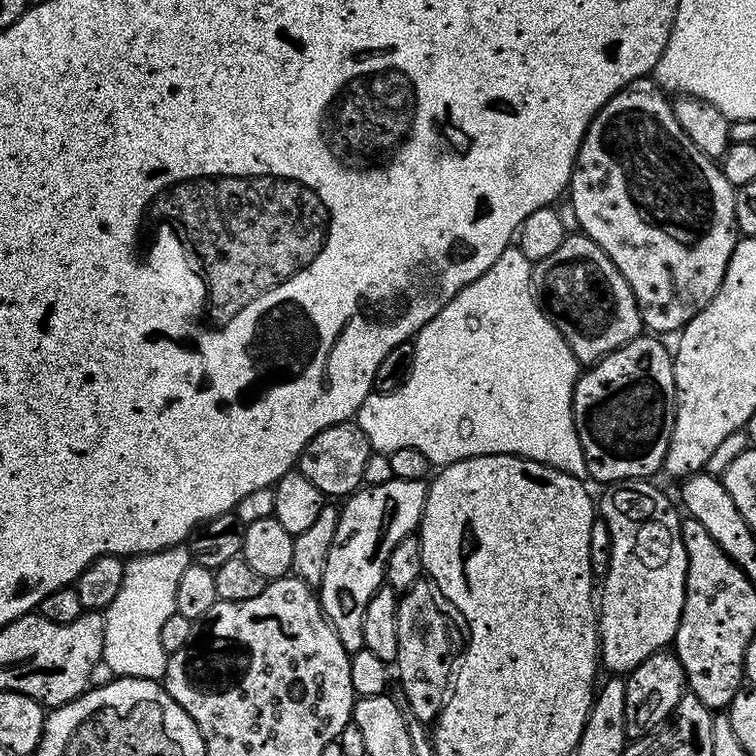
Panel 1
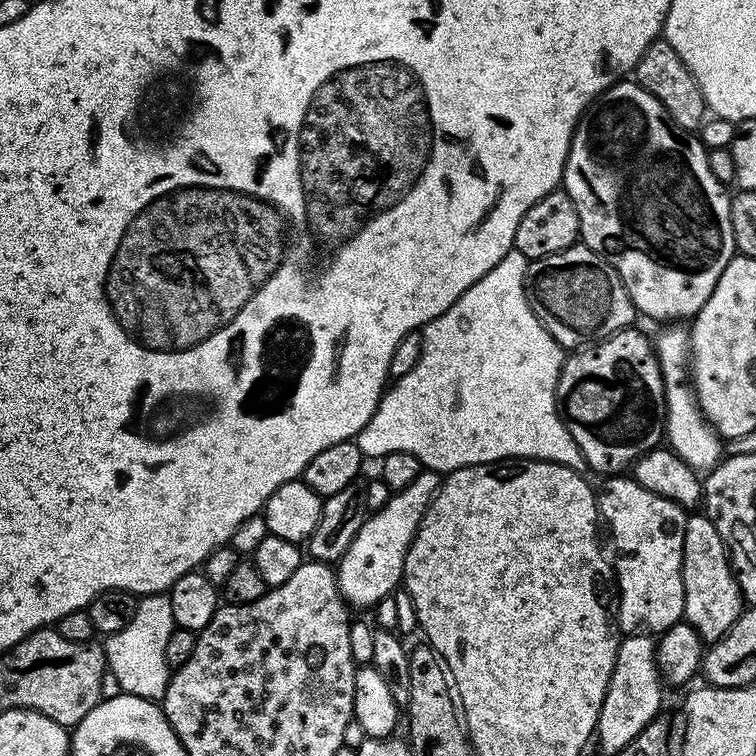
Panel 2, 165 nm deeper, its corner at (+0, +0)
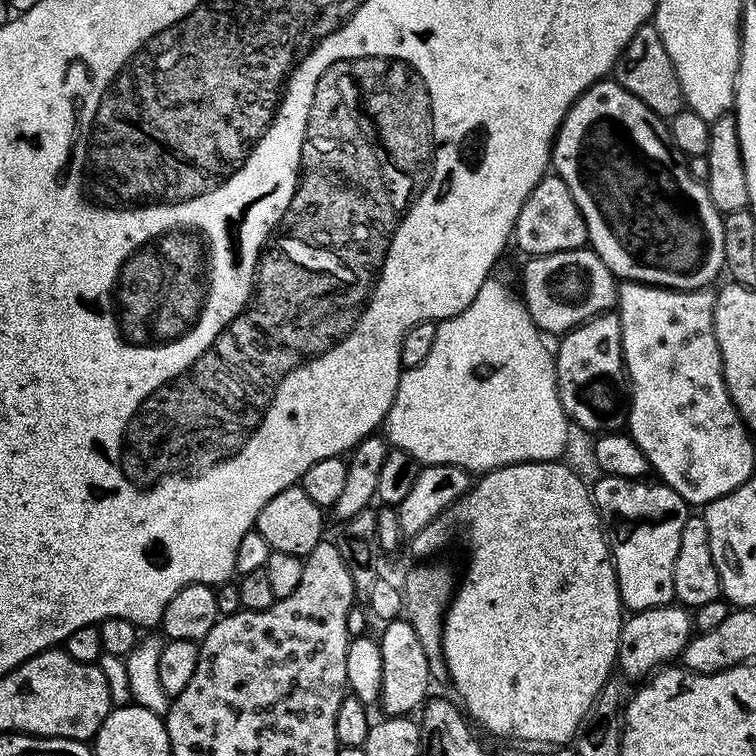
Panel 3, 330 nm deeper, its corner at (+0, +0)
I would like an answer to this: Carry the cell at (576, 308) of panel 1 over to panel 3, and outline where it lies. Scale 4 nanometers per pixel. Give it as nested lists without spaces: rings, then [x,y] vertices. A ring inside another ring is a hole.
[[[591,247],[575,248],[558,254],[533,256],[525,259],[524,293],[522,299],[528,313],[541,333],[571,332],[601,312],[607,312],[617,303],[618,280],[611,270],[598,258]]]

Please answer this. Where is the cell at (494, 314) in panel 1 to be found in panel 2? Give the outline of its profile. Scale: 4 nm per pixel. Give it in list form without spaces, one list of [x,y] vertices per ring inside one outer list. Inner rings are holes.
[[[515,250],[508,252],[506,258],[502,258],[502,262],[498,262],[498,266],[494,266],[494,270],[490,270],[490,274],[478,278],[478,282],[474,282],[474,286],[470,286],[470,290],[466,290],[466,294],[462,294],[462,298],[458,298],[454,302],[454,306],[450,306],[450,310],[446,310],[438,318],[434,318],[429,324],[424,325],[422,329],[424,345],[422,346],[422,354],[418,358],[418,366],[414,366],[414,370],[410,370],[410,374],[395,381],[385,391],[380,398],[380,405],[376,407],[370,418],[370,422],[366,422],[366,426],[362,426],[360,433],[354,437],[354,443],[364,457],[383,458],[386,454],[405,452],[406,454],[414,454],[414,458],[418,458],[418,462],[425,469],[441,474],[447,474],[456,468],[465,468],[475,464],[508,462],[513,458],[545,460],[577,470],[585,467],[582,450],[578,450],[578,442],[574,442],[570,430],[566,430],[564,419],[560,417],[560,411],[556,408],[556,387],[566,359],[566,352],[560,347],[560,343],[545,330],[542,322],[530,306],[528,295],[524,289],[524,275],[529,263],[529,260],[521,252]]]

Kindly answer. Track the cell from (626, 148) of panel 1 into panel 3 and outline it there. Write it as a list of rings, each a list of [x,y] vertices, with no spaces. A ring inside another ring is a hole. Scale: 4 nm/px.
[[[605,78],[598,81],[594,86],[590,86],[572,103],[572,109],[566,114],[566,118],[561,122],[560,128],[556,132],[556,140],[552,144],[550,164],[555,175],[560,176],[562,182],[566,182],[566,186],[570,186],[570,194],[578,197],[580,211],[590,214],[588,220],[590,247],[592,251],[598,254],[598,258],[602,258],[602,262],[606,262],[606,266],[611,270],[613,276],[623,278],[628,282],[674,288],[677,292],[696,292],[700,288],[712,286],[712,283],[719,278],[720,272],[722,276],[725,271],[724,217],[714,206],[714,202],[708,193],[708,185],[702,182],[694,182],[694,178],[690,178],[687,163],[674,151],[665,129],[663,127],[659,128],[659,124],[662,124],[661,117],[656,116],[654,110],[650,110],[650,106],[638,102],[638,98],[634,98],[634,94],[630,94],[630,90],[626,90],[621,84],[616,83],[615,79]],[[580,176],[582,179],[588,180],[588,192],[583,193],[580,189]]]

